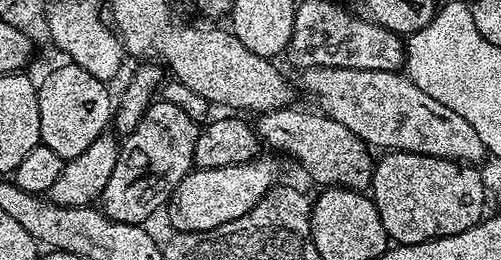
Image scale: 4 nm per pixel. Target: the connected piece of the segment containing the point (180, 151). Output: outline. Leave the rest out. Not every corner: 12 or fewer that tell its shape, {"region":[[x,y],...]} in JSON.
{"region":[[157,99],[98,204],[147,225],[193,171],[197,121]]}

